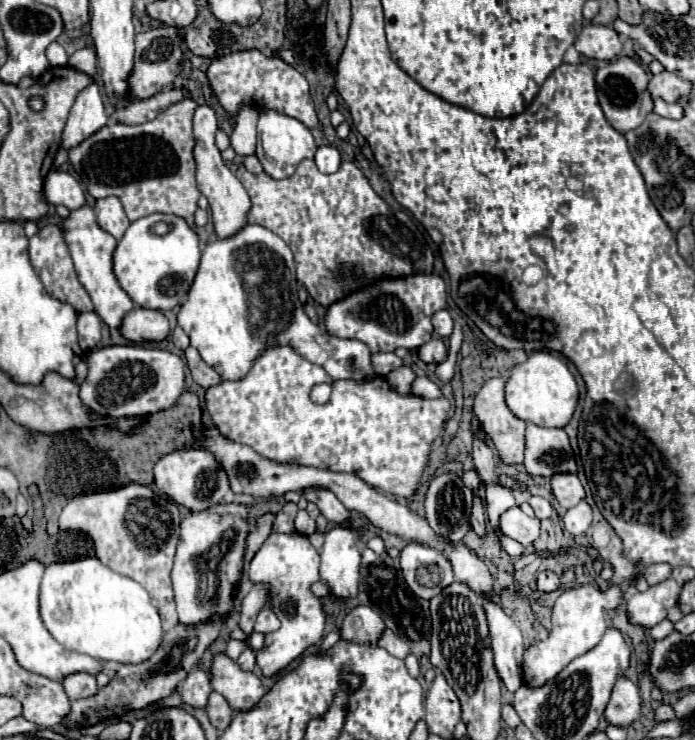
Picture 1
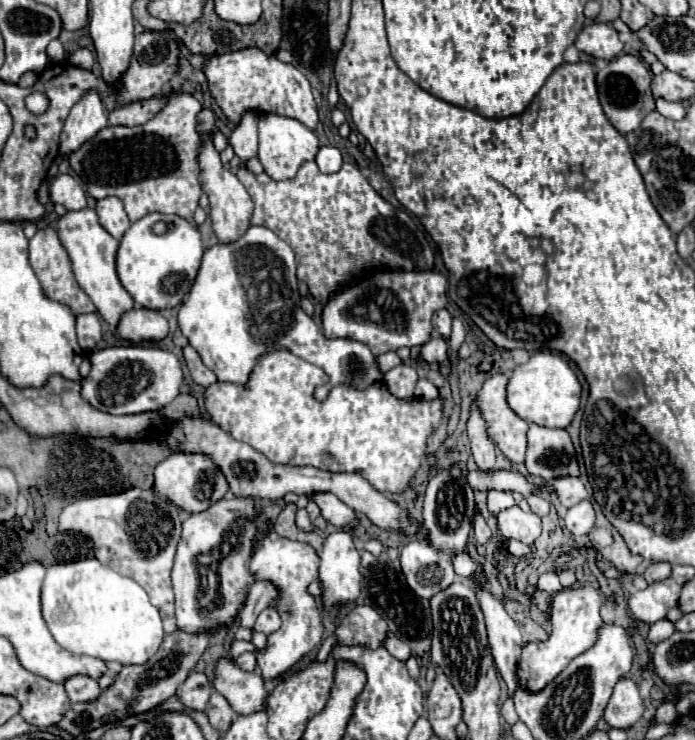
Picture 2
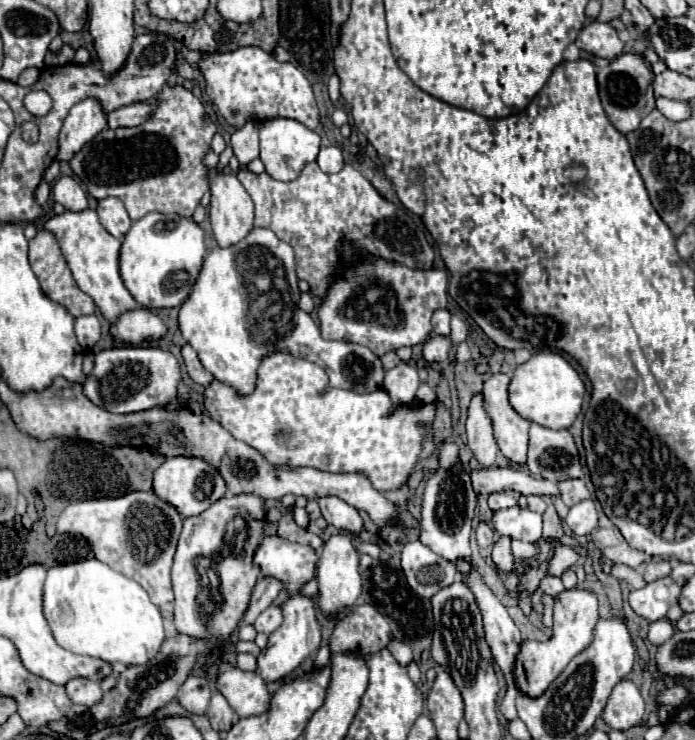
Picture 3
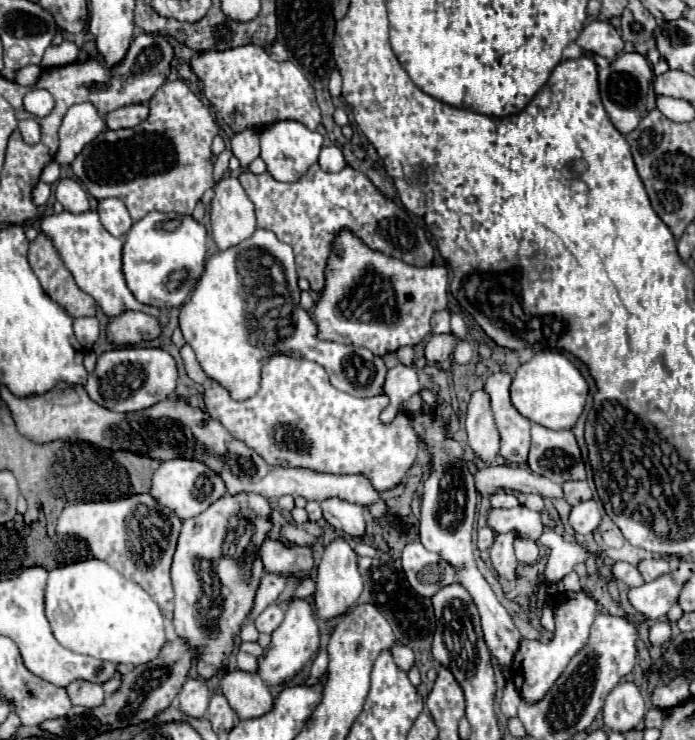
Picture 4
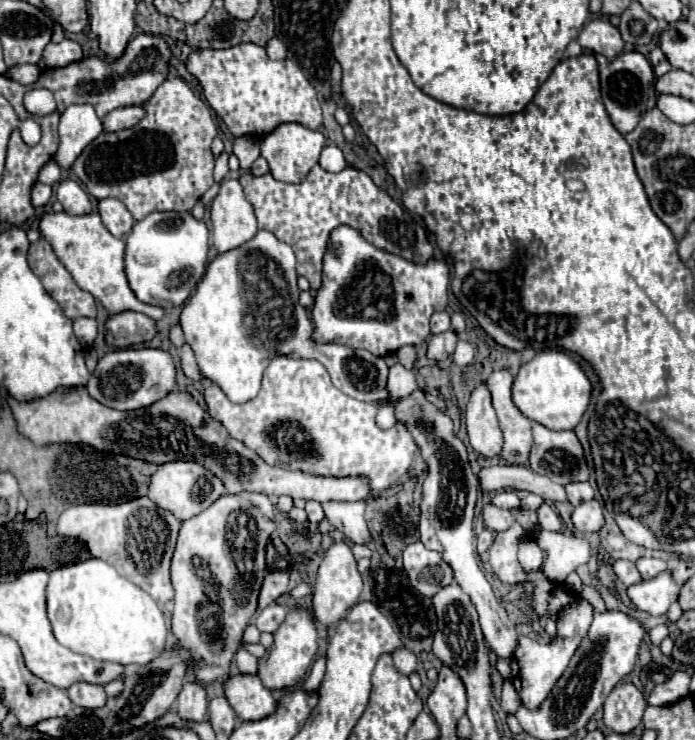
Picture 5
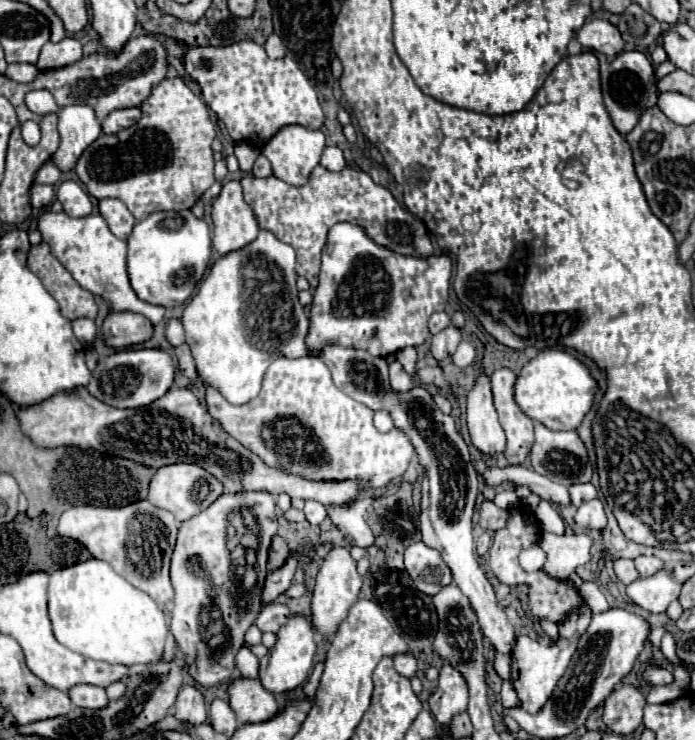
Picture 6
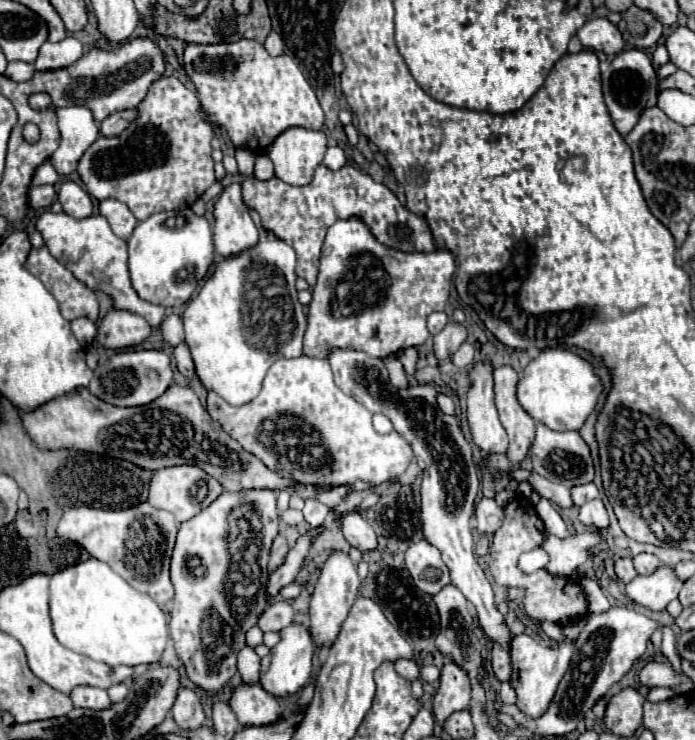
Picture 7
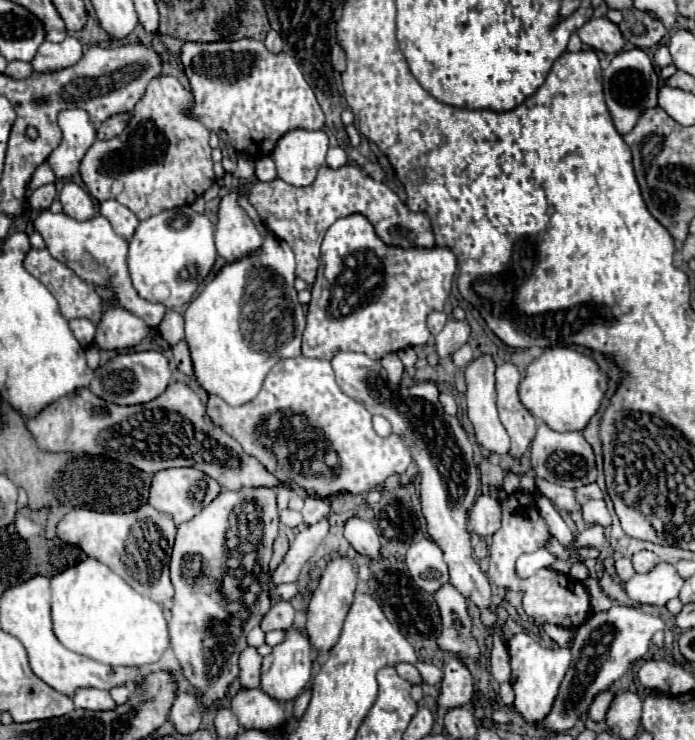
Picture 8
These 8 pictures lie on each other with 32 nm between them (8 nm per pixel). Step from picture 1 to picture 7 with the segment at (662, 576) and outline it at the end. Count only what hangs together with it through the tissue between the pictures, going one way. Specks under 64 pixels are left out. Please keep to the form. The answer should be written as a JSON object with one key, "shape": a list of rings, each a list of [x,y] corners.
{"shape":[[[638,554],[634,558],[634,566],[636,566],[638,574],[652,574],[654,570],[658,570],[662,566],[662,562],[654,554]]]}

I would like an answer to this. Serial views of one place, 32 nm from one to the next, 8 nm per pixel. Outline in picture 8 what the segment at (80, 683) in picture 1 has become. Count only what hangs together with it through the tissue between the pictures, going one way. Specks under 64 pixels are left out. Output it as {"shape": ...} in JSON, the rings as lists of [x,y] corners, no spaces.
{"shape":[[[80,688],[74,692],[72,700],[76,708],[86,708],[86,710],[112,710],[116,706],[110,694],[98,688]]]}

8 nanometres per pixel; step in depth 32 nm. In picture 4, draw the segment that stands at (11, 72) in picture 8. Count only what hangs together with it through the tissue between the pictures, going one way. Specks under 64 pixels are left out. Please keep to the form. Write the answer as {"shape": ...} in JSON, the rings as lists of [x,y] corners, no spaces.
{"shape":[[[26,66],[26,68],[18,70],[16,82],[18,82],[20,86],[34,86],[36,80],[38,80],[38,76],[40,76],[40,72],[42,72],[40,66]]]}

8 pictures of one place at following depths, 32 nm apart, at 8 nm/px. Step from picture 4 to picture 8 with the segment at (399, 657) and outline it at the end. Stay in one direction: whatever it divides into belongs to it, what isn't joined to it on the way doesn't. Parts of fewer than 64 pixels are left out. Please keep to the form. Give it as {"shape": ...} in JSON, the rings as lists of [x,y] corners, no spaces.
{"shape":[[[400,662],[400,664],[396,664],[396,672],[404,678],[404,680],[408,680],[408,682],[422,682],[422,678],[420,678],[420,672],[416,670],[416,666],[414,664],[408,664],[408,662]]]}

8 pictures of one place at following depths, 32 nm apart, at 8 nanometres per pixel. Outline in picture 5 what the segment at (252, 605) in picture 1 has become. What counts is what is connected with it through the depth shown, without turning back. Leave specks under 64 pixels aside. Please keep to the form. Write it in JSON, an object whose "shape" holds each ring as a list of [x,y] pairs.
{"shape":[[[290,570],[286,572],[266,572],[262,588],[260,588],[260,598],[258,598],[258,610],[264,610],[264,606],[276,602],[288,588],[288,578],[290,578]]]}

